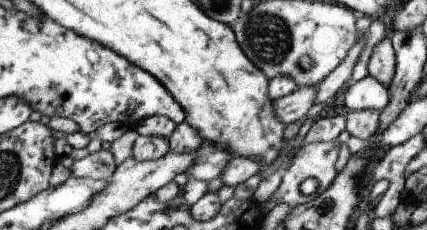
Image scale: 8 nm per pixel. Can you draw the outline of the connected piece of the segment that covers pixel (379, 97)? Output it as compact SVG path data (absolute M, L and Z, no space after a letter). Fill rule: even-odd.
M367 75L362 80L353 84L346 94L346 107L352 111L374 110L381 112L389 103L388 89L381 83L373 80L371 75Z

